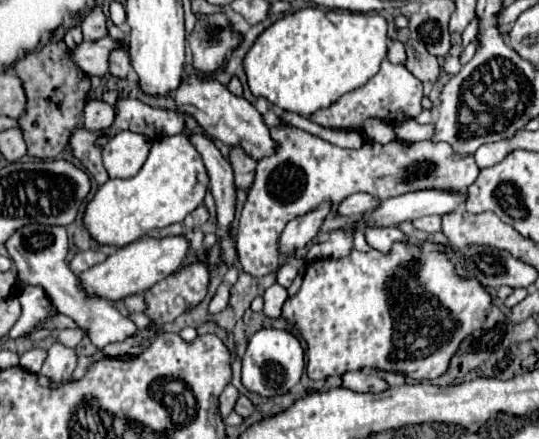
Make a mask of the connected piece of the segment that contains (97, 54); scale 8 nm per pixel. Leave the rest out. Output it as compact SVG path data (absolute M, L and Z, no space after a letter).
M103 37L99 41L83 41L75 51L71 51L71 59L87 73L103 77L109 71L109 53L119 47L117 39Z

